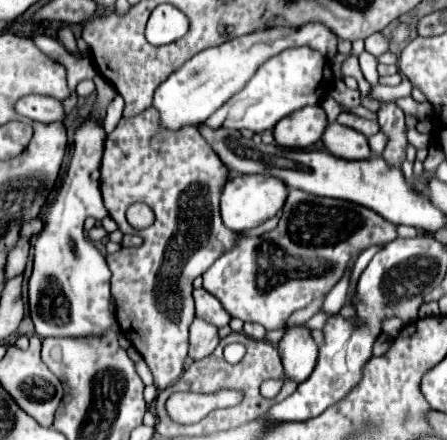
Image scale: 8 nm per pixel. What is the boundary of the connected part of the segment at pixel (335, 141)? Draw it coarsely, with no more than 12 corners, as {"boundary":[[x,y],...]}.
{"boundary":[[339,123],[327,125],[327,153],[347,161],[371,157],[367,137]]}

